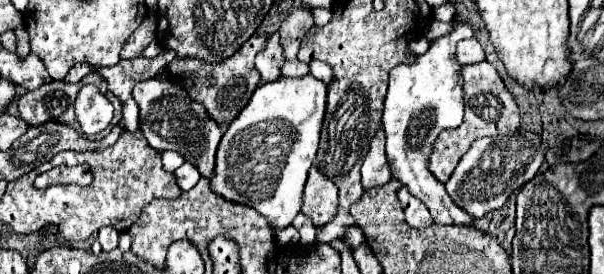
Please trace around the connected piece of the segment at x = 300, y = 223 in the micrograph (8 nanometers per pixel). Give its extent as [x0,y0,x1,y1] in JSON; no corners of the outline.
[291,212,315,246]

